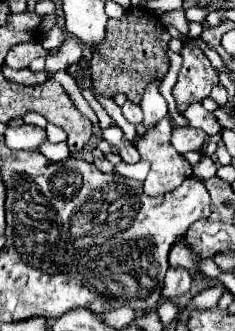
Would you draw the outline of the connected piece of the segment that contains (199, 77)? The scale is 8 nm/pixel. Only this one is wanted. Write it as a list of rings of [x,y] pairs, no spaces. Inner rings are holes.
[[[183,47],[181,57],[183,57],[183,67],[173,87],[179,113],[183,113],[187,105],[207,97],[211,89],[219,83],[217,71],[211,67],[209,59],[201,51],[195,51],[193,47]]]

